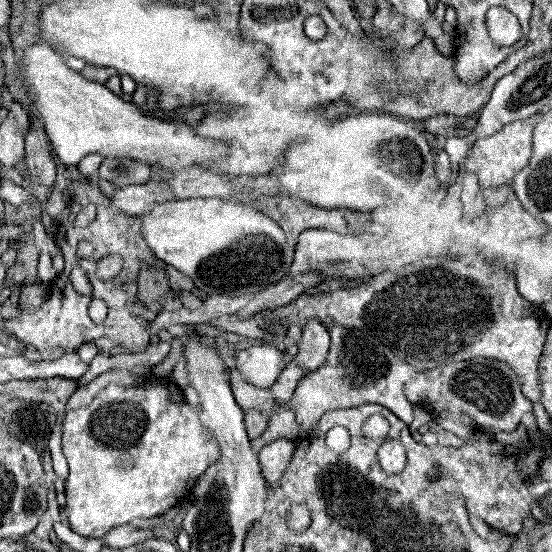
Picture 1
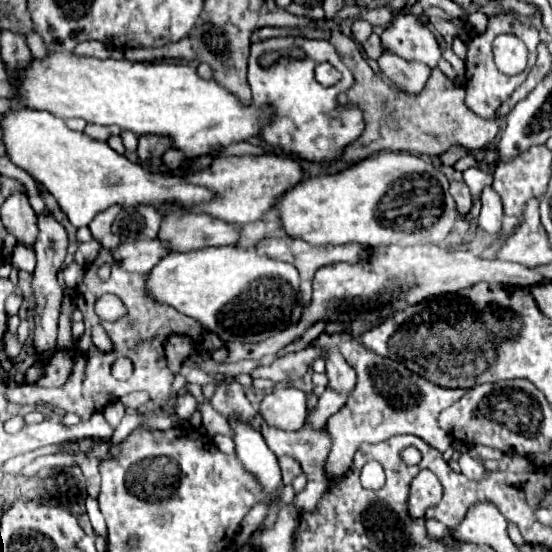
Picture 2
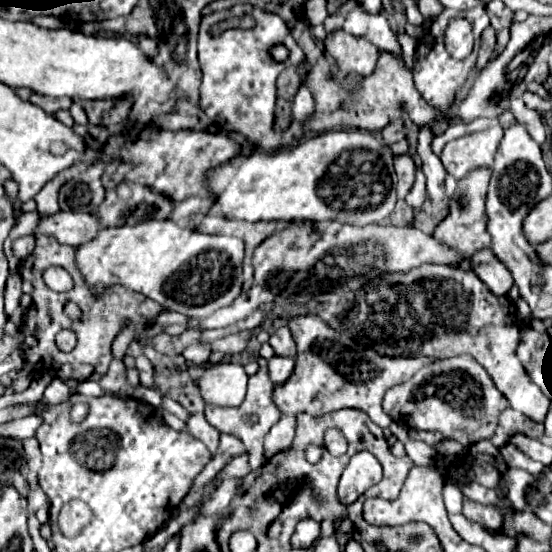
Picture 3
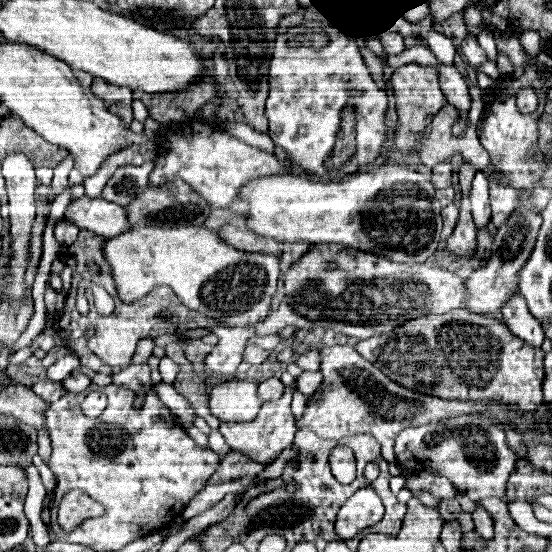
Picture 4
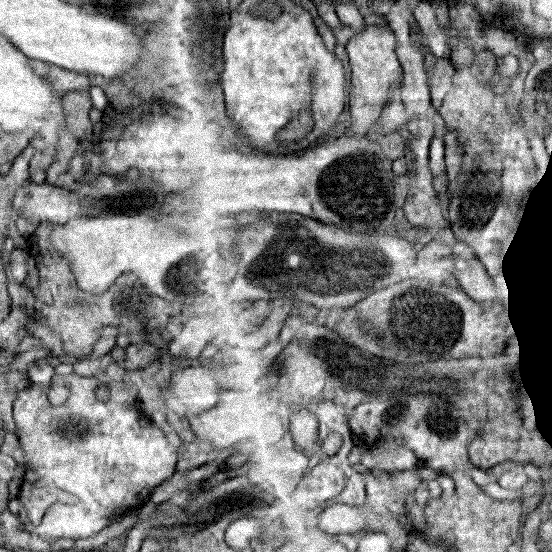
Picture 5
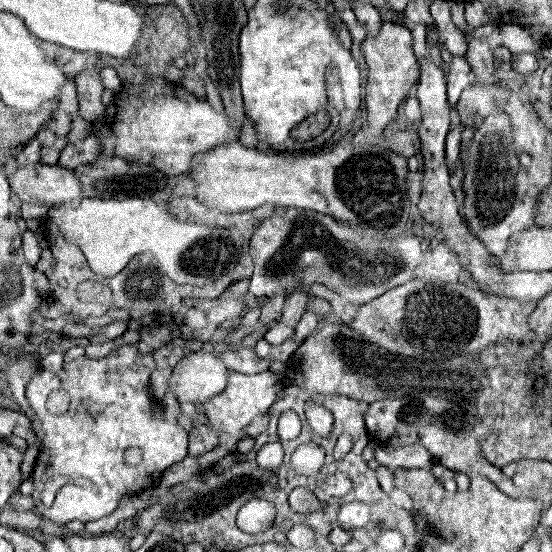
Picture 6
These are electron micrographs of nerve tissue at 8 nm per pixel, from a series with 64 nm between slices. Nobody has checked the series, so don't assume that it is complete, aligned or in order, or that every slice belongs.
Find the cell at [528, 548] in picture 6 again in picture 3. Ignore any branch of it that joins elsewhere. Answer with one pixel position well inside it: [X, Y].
[526, 548]

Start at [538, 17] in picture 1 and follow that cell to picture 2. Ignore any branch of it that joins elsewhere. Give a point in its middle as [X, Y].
[437, 118]

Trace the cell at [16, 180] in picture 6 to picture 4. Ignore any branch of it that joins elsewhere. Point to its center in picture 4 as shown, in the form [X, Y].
[106, 219]

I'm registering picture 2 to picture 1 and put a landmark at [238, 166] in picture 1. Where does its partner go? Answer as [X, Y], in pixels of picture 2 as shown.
[247, 211]

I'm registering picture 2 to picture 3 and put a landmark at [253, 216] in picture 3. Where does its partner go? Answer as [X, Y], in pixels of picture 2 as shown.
[307, 241]

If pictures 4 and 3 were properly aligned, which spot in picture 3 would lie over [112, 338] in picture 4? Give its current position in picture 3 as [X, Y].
[86, 346]

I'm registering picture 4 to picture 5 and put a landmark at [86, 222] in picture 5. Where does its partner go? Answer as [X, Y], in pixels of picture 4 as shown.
[125, 234]

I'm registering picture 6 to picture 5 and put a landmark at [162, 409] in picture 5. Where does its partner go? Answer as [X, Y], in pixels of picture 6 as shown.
[173, 391]

